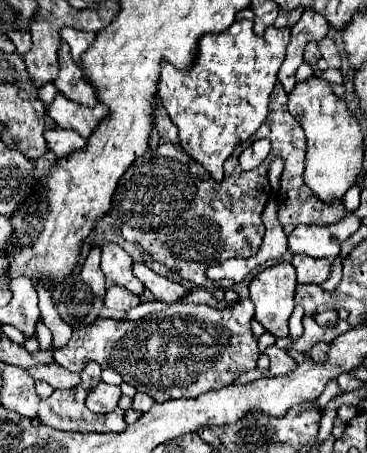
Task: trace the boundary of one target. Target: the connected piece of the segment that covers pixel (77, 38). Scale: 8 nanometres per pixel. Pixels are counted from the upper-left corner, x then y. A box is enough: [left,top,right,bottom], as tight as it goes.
[61,27,93,63]

